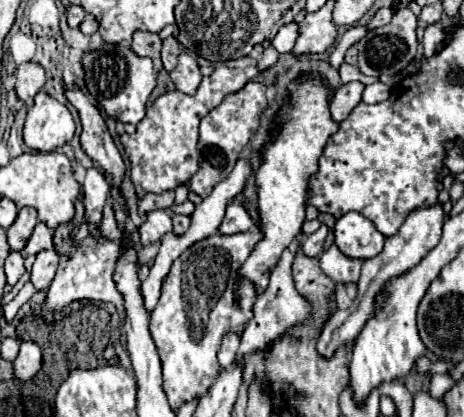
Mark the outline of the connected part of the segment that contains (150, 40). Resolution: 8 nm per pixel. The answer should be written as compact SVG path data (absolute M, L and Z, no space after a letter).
M138 31L136 32L136 36L134 36L134 40L132 40L132 52L136 56L148 56L148 58L152 58L156 72L162 70L160 48L162 48L162 40L160 40L158 33Z

